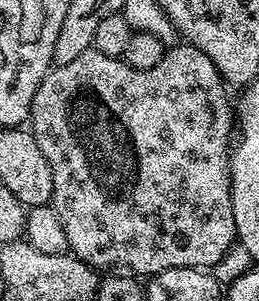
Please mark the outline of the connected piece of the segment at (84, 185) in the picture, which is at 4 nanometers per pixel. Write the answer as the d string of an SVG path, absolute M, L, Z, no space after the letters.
M189 44L181 45L171 45L163 53L160 64L147 70L132 68L121 58L104 56L104 52L93 48L85 50L80 56L76 56L76 60L63 66L55 65L47 72L30 105L28 129L34 135L36 144L40 144L40 152L44 152L48 168L52 168L50 205L53 206L56 216L60 216L64 236L68 236L69 253L81 262L87 262L95 271L153 276L168 268L213 268L231 246L235 245L238 233L232 212L230 156L232 139L236 134L236 110L232 105L232 98L230 102L226 95L228 87L218 75L216 64L212 64L212 60L208 60L208 56L200 52L200 48Z

